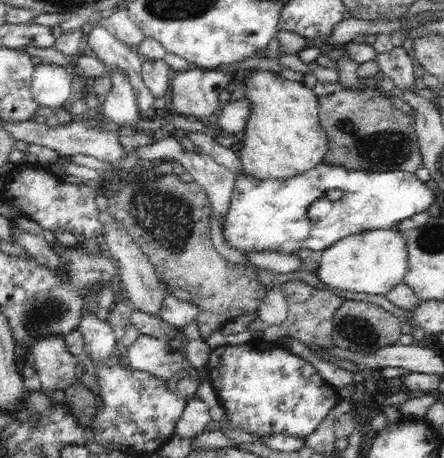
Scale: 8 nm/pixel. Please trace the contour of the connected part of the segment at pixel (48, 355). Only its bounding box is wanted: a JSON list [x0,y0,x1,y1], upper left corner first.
[24,336,83,393]

